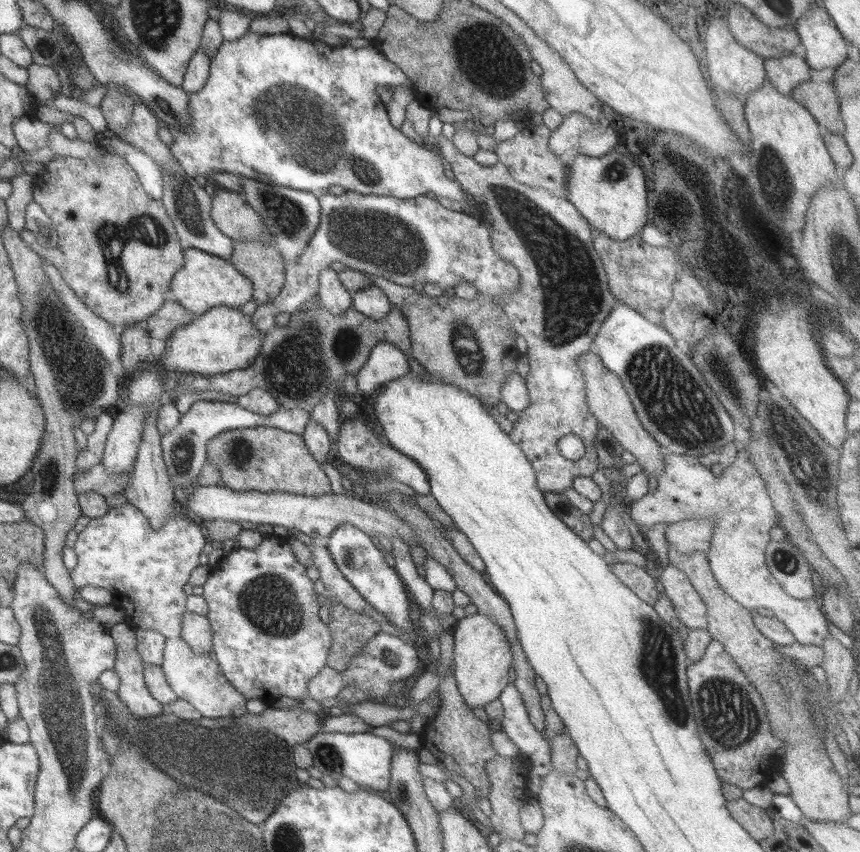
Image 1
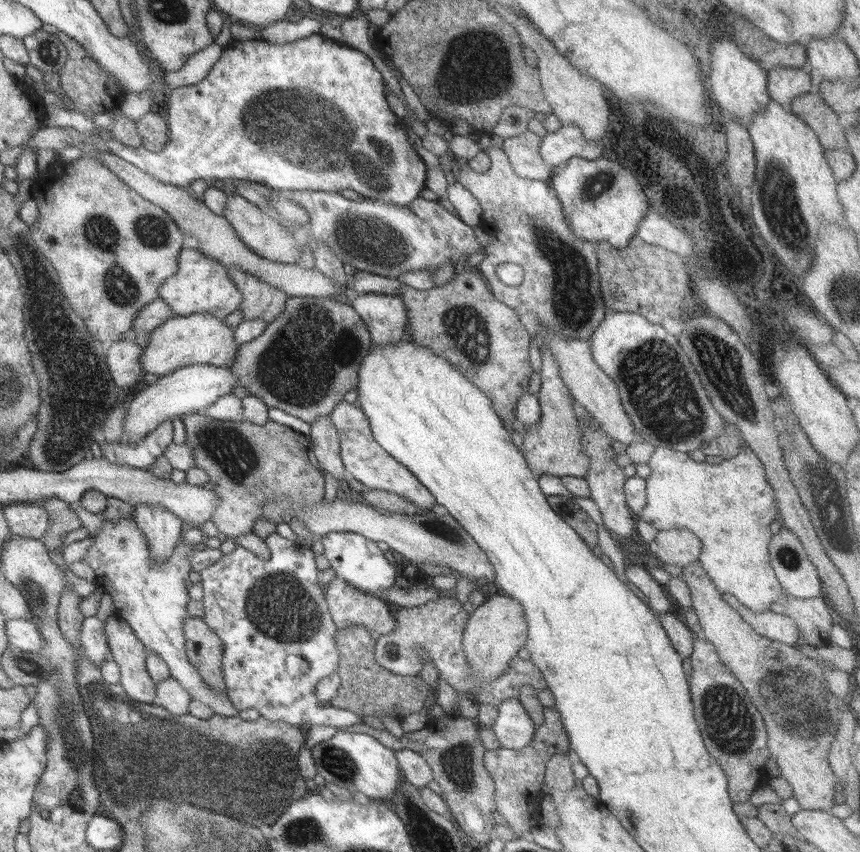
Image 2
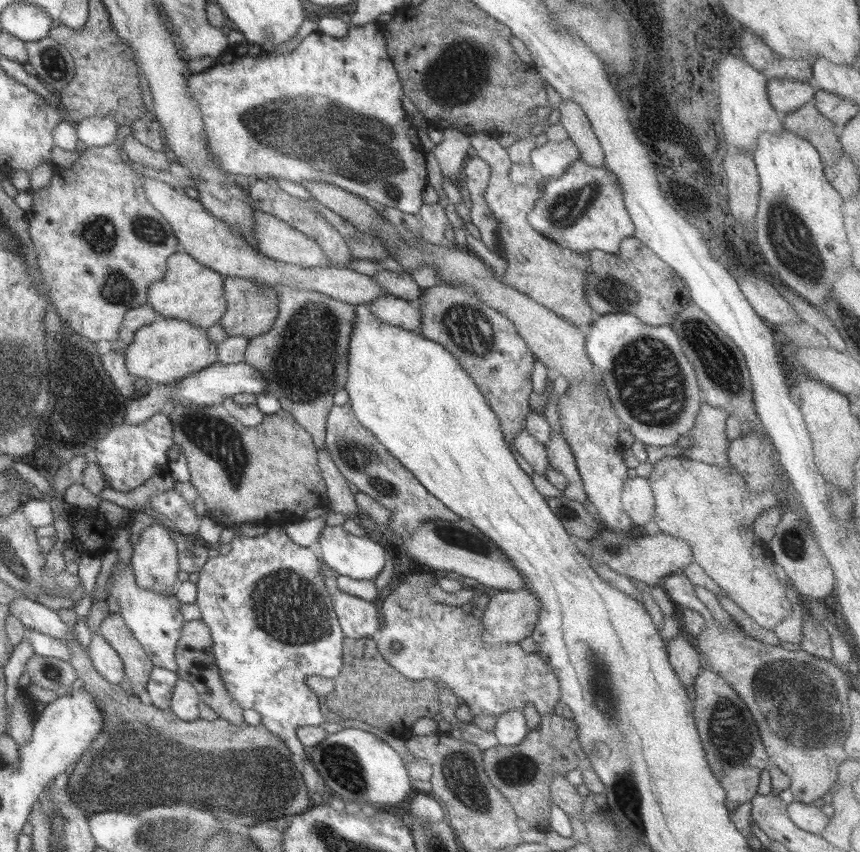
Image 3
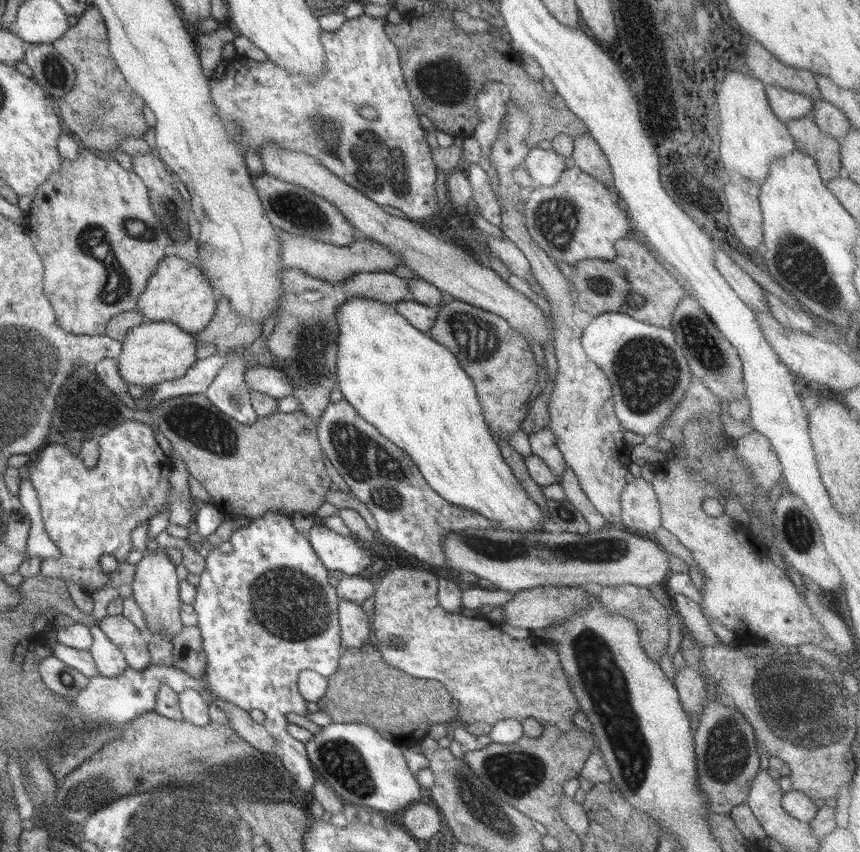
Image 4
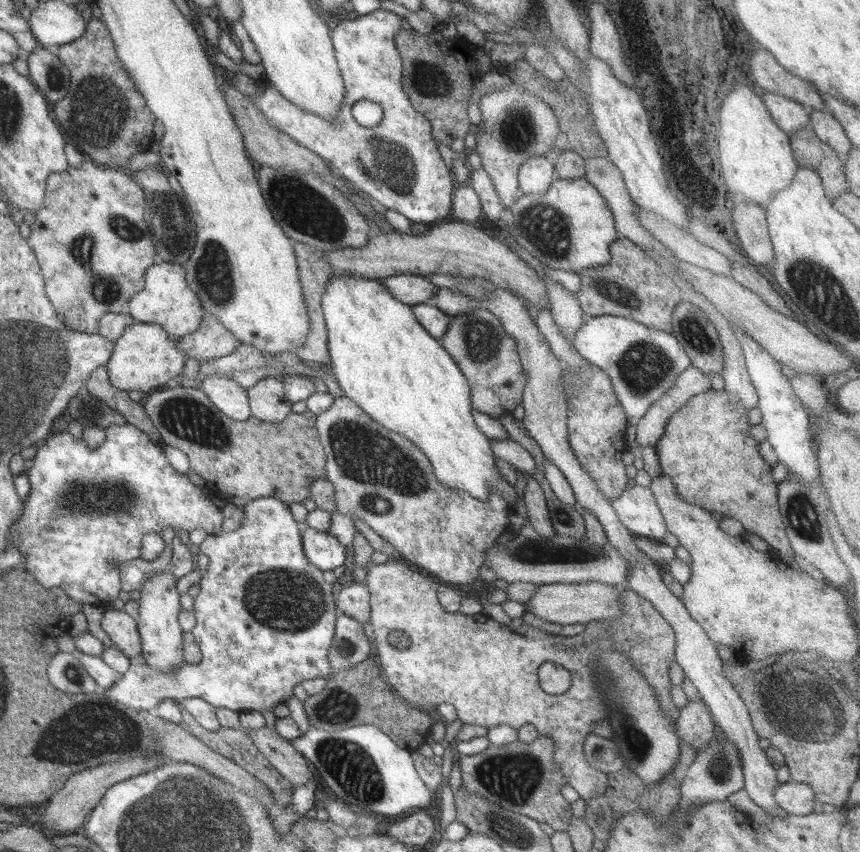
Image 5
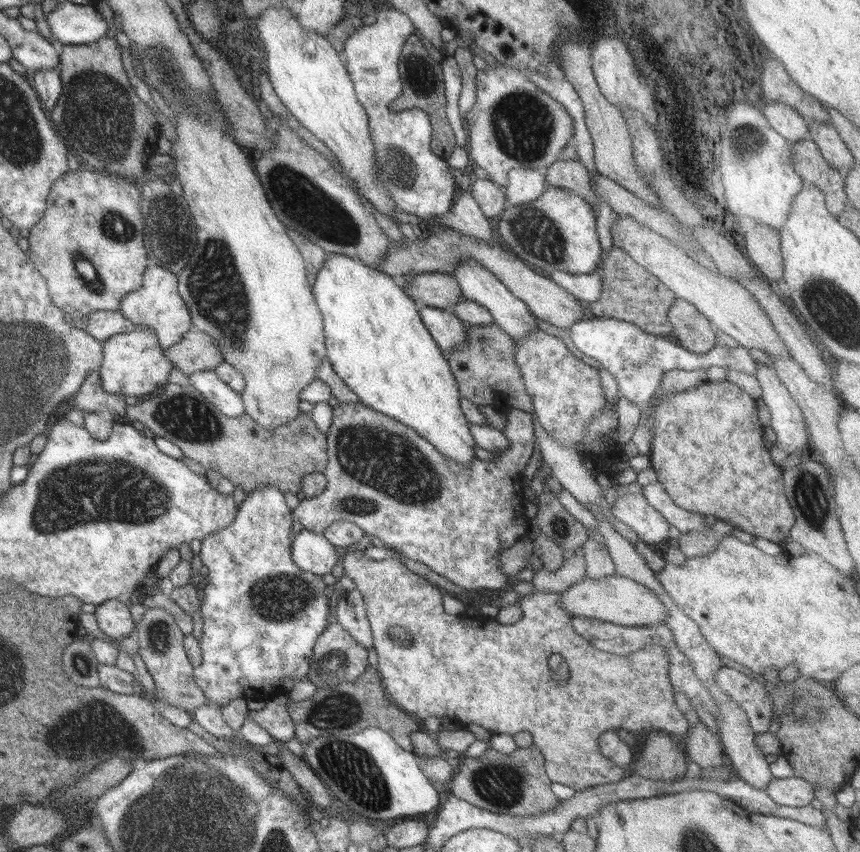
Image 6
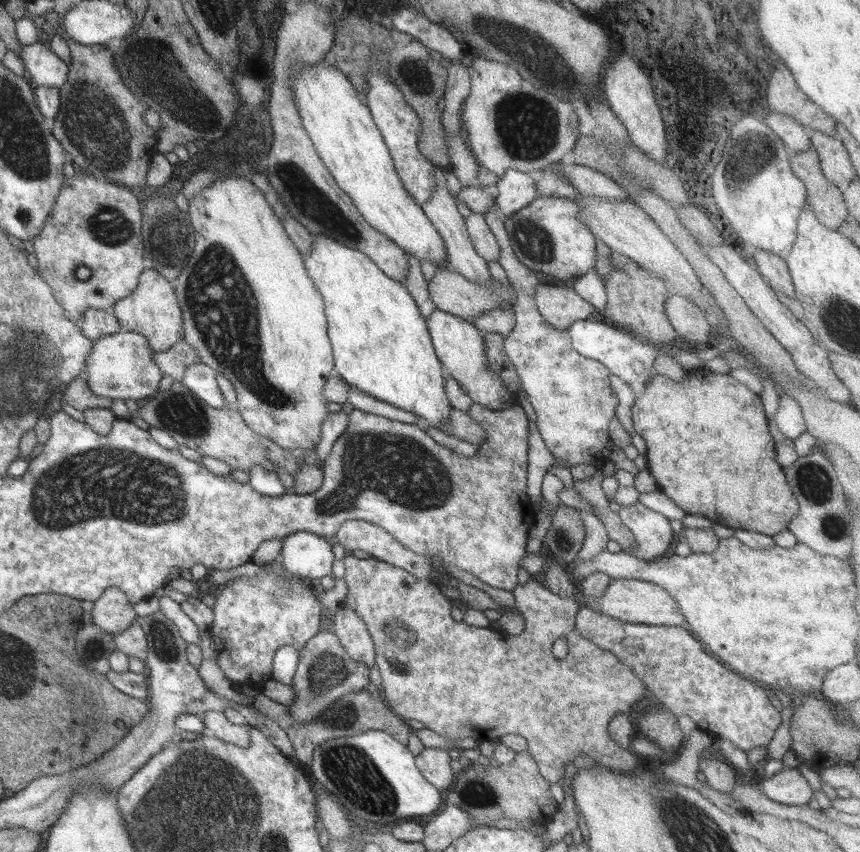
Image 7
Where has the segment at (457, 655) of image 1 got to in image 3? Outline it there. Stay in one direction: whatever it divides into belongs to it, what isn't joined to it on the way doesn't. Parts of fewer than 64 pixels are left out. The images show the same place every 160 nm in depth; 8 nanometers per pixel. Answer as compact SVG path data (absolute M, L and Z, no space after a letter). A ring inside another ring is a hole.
M528 589L500 591L486 605L482 637L491 645L519 643L530 637L538 621L538 598Z

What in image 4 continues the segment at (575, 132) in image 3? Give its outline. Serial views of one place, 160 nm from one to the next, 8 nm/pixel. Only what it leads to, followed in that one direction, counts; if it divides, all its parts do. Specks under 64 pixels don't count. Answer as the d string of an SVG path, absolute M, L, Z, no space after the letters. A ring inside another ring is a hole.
M582 132L582 135L573 140L573 144L572 159L575 160L575 166L599 180L608 190L615 188L614 175L608 159L590 132Z

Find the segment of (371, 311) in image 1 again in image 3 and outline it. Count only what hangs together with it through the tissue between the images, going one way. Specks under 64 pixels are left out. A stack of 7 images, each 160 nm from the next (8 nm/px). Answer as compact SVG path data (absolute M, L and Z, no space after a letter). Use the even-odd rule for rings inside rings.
M385 294L376 298L368 306L382 322L398 325L415 333L421 330L421 310L413 301Z

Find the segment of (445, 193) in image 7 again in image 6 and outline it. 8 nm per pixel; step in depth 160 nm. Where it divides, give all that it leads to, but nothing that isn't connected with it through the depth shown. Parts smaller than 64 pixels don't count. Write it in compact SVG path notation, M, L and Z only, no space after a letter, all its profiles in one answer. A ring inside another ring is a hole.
M464 259L460 261L452 272L464 299L480 304L490 311L496 323L504 332L507 332L514 340L529 335L534 329L538 329L536 319L532 317L527 304L520 300L510 289L492 274L476 259Z

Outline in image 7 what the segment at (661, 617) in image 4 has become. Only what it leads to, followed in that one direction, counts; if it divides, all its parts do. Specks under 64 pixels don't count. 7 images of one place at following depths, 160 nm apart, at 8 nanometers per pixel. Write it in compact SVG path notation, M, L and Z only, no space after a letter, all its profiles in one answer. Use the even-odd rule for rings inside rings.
M350 553L343 561L346 567L343 578L348 585L348 596L343 605L353 608L368 628L375 644L375 663L383 678L381 688L384 701L404 720L418 720L446 738L470 736L481 742L493 741L505 734L523 736L541 775L551 785L564 777L564 766L580 752L588 754L596 763L621 773L632 773L638 768L636 753L628 752L612 740L609 722L616 713L626 713L631 719L629 712L636 704L644 704L644 699L656 700L635 672L622 664L617 656L578 635L575 619L580 610L579 598L554 595L533 578L526 584L518 584L511 592L515 607L525 619L525 626L520 635L512 636L501 630L477 628L454 620L450 612L454 603L447 592L432 581L418 579L380 560L362 560ZM556 638L566 638L568 642L568 655L563 659L552 654L552 643Z

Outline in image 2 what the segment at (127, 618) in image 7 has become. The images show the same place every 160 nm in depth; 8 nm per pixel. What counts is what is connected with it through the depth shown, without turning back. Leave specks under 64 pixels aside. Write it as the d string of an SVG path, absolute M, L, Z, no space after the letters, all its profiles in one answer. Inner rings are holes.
M116 615L106 620L105 628L110 654L121 668L119 685L131 699L158 704L155 682L145 667L145 646L136 639L132 628Z

